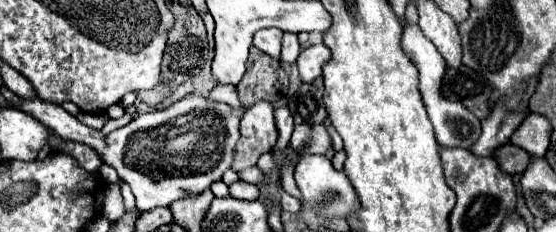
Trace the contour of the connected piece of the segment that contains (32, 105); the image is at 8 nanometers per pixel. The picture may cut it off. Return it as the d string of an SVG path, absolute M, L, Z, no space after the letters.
M189 95L175 101L167 109L137 115L121 129L103 135L69 115L61 105L43 99L25 99L17 105L21 111L39 119L61 139L89 145L97 151L105 165L111 165L119 177L131 185L139 211L169 207L187 195L203 193L211 183L221 181L233 163L235 145L239 141L239 115L227 103L211 101L203 95Z

